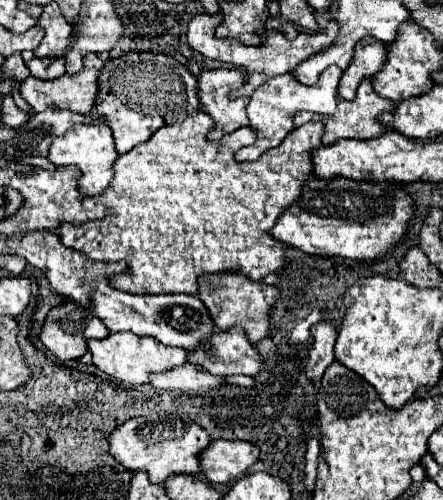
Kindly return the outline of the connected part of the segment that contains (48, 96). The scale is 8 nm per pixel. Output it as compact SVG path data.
M88 53L84 57L84 69L76 75L62 75L54 81L42 81L42 79L36 79L36 77L28 77L22 87L20 87L20 93L24 97L24 101L30 105L30 109L34 113L40 113L44 111L46 107L58 107L58 109L70 109L74 113L80 113L80 115L86 115L92 107L94 107L94 97L96 97L96 77L100 73L100 69L104 67L104 61L94 55L94 53Z

